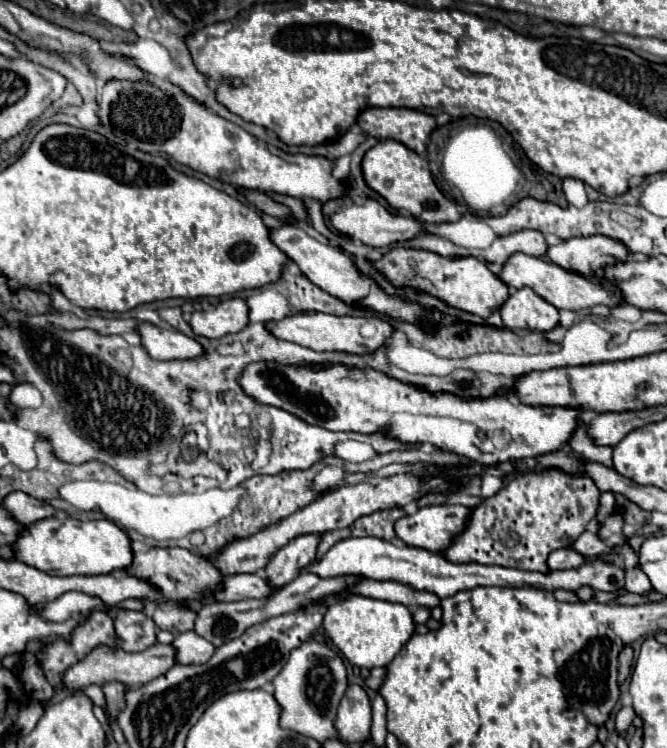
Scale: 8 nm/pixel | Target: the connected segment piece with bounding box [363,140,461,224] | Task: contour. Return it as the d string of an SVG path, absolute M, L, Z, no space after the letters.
M381 140L377 146L373 146L363 158L363 176L367 184L375 192L379 192L393 208L407 210L413 218L421 222L441 224L441 222L457 222L461 218L457 206L451 200L447 200L435 186L427 160L411 152L401 142Z

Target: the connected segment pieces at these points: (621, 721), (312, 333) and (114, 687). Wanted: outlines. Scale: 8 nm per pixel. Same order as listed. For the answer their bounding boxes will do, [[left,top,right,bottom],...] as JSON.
[[615,707,636,732],[265,312,393,354],[103,682,125,716]]

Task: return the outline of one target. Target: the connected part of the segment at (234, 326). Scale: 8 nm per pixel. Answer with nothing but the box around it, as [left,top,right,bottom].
[191,298,249,340]

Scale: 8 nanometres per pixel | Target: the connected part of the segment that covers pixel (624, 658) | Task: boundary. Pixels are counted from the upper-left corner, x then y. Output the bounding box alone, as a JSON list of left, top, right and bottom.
[619,644,633,684]

